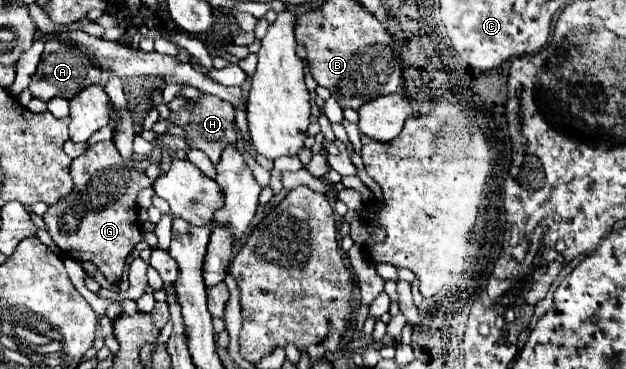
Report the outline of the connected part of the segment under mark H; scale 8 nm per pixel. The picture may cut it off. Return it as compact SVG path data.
M204 94L200 100L196 100L198 108L194 112L186 112L184 106L178 110L178 112L172 112L170 114L170 122L182 126L186 130L186 136L188 136L188 144L190 148L200 148L202 152L208 154L208 158L218 164L220 162L220 156L222 156L222 150L228 146L228 144L236 144L238 142L238 132L236 132L236 124L234 124L234 106L222 98L216 98L216 96L210 96L210 94Z

